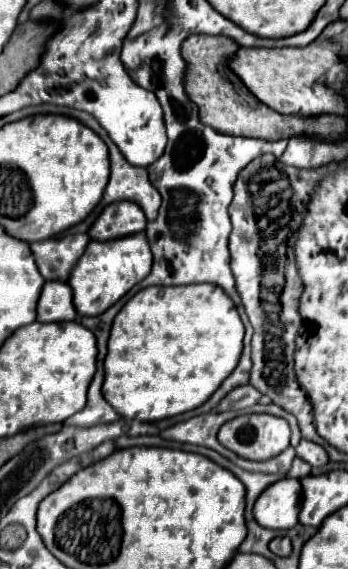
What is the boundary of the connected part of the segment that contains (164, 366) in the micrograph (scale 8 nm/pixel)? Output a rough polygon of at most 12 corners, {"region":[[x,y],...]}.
{"region":[[217,285],[145,287],[115,315],[103,397],[159,421],[235,369]]}

